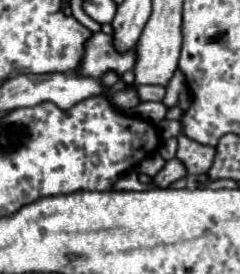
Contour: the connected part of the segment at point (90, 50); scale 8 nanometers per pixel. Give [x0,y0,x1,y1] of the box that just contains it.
[77,32,135,78]

